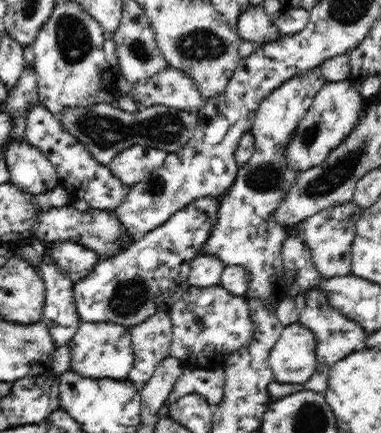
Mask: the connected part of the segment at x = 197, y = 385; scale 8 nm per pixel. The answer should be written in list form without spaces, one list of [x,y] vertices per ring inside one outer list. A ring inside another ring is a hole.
[[[186,367],[175,382],[166,403],[175,403],[187,393],[202,395],[209,405],[215,407],[221,403],[224,395],[224,368],[191,369]]]

